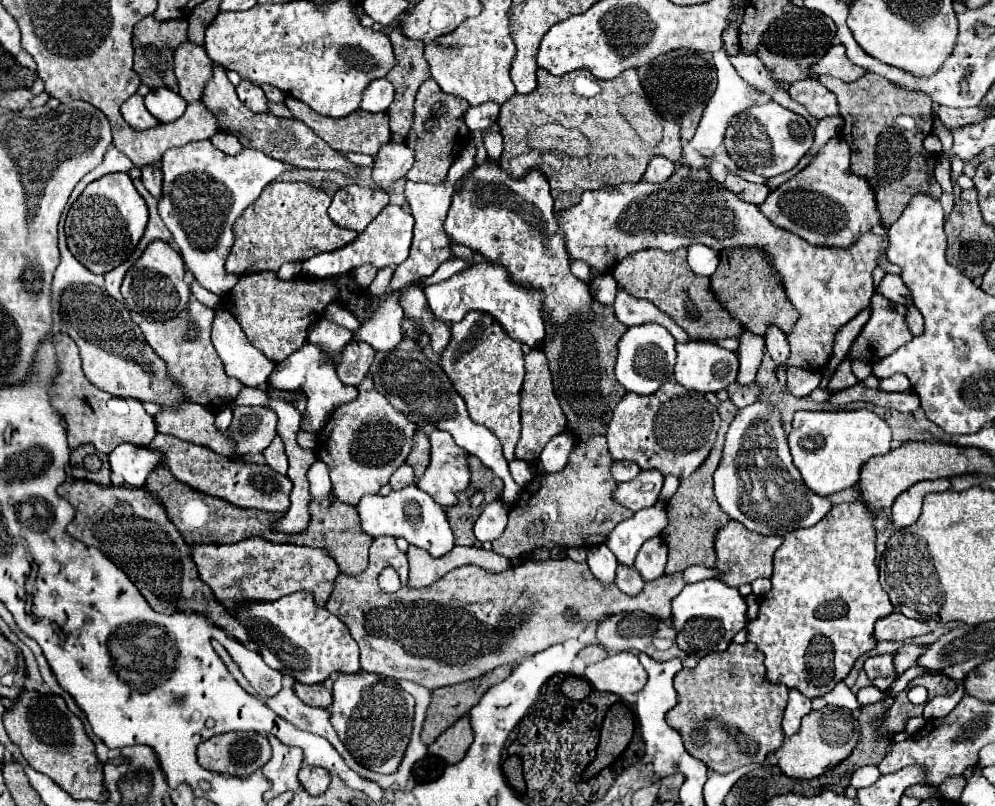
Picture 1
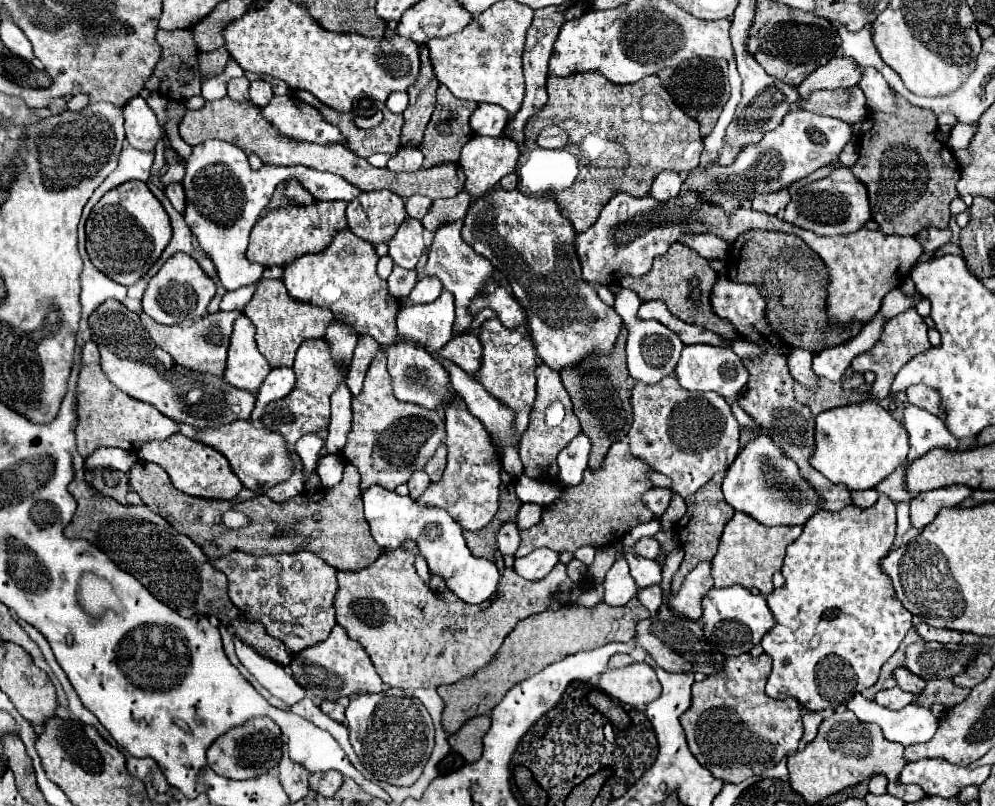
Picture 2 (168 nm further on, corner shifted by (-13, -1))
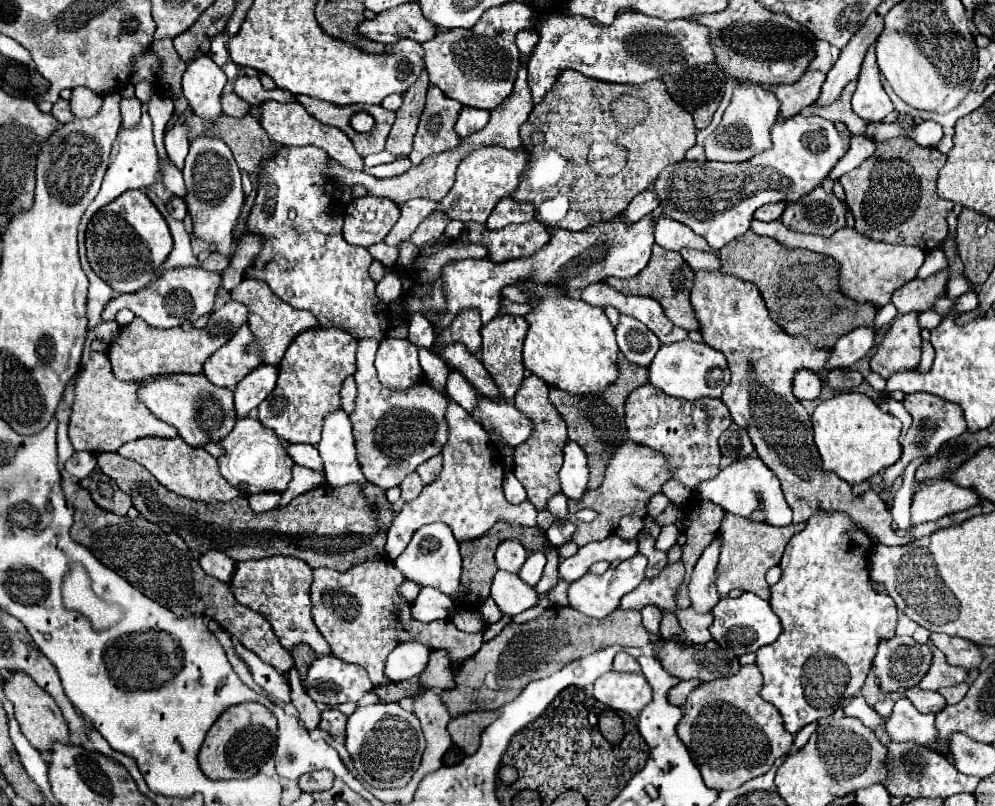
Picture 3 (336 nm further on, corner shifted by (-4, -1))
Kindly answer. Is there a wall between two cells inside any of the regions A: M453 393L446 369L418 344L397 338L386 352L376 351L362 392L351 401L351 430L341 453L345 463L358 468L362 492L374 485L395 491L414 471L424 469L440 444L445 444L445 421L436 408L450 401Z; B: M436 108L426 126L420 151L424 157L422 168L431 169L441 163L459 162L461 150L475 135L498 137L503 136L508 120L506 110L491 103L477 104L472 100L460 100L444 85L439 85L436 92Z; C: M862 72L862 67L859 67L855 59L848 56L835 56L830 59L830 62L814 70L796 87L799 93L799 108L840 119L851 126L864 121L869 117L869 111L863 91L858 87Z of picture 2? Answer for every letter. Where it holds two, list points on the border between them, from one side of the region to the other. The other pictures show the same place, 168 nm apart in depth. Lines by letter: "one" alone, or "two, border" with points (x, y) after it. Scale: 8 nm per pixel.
A: two, border (386, 352), (386, 369), (390, 377), (393, 393), (402, 401), (413, 402), (435, 409)
B: two, border (478, 104), (468, 120), (473, 133)
C: two, border (857, 86), (815, 90), (807, 98), (799, 100)

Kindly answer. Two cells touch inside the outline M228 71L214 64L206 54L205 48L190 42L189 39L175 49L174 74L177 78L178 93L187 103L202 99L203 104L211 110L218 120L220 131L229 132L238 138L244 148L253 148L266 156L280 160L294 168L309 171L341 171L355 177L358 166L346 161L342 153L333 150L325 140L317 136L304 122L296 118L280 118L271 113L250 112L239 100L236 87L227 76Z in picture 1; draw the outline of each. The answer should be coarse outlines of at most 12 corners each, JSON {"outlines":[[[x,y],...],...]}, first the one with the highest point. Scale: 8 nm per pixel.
{"outlines":[[[189,39],[175,49],[178,93],[202,99],[214,63]],[[214,64],[202,102],[220,131],[294,168],[341,171],[346,161],[304,122],[250,112]]]}

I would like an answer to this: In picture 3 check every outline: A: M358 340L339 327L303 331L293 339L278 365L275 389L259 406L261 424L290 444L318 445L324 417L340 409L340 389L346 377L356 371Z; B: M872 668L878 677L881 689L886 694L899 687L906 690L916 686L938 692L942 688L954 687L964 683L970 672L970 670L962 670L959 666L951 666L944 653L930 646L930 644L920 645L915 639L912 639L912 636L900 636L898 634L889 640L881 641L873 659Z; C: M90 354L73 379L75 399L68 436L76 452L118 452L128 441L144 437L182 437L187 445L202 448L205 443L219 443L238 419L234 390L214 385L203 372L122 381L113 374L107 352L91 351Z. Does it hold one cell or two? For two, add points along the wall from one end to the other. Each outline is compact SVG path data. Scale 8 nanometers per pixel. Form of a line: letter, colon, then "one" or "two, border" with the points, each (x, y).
A: one
B: two, border (933, 647), (931, 649), (931, 665), (918, 685)
C: two, border (155, 378), (145, 380), (136, 389), (135, 395), (156, 416), (170, 424), (178, 436)

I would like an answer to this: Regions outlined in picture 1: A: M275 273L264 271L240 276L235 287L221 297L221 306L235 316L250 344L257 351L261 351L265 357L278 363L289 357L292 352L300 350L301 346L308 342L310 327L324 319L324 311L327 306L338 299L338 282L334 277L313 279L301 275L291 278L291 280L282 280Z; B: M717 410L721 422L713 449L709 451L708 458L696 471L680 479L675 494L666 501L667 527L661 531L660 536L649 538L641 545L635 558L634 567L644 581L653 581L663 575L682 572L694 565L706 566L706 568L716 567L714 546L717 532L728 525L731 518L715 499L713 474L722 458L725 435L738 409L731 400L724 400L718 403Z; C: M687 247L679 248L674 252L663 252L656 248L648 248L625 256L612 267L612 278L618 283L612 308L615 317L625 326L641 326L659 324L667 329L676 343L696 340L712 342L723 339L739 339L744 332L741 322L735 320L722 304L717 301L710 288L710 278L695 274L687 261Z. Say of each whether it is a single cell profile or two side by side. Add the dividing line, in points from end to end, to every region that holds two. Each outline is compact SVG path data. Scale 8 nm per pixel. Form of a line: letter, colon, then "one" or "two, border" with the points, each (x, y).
A: one
B: two, border (660, 536), (667, 549), (665, 574)
C: two, border (618, 286), (621, 285), (636, 297), (648, 299), (654, 303), (682, 329), (690, 340)

